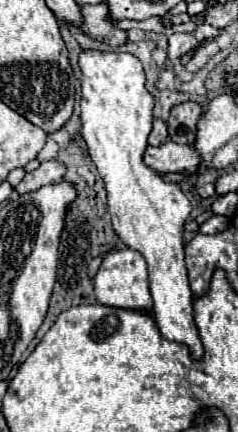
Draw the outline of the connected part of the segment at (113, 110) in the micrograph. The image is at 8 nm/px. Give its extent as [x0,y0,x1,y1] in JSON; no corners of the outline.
[79,49,203,359]

